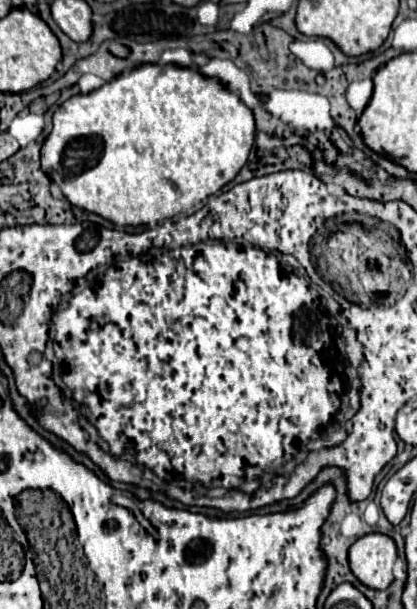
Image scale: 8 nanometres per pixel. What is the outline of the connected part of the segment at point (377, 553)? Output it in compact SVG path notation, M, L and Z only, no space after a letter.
M369 533L349 547L349 567L369 589L385 589L393 581L397 549L391 537Z

